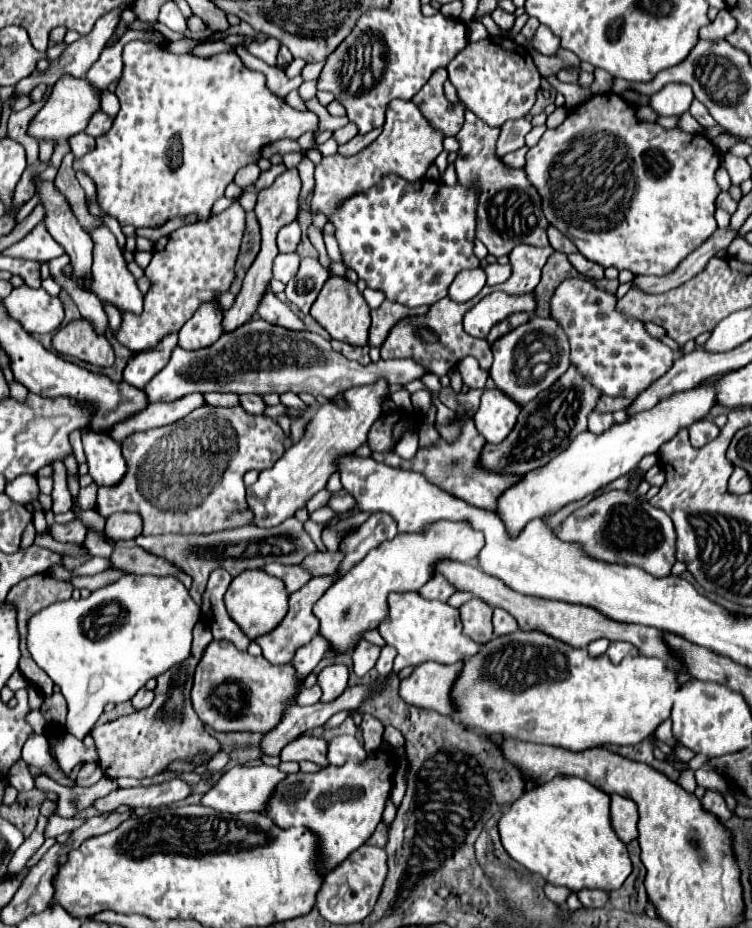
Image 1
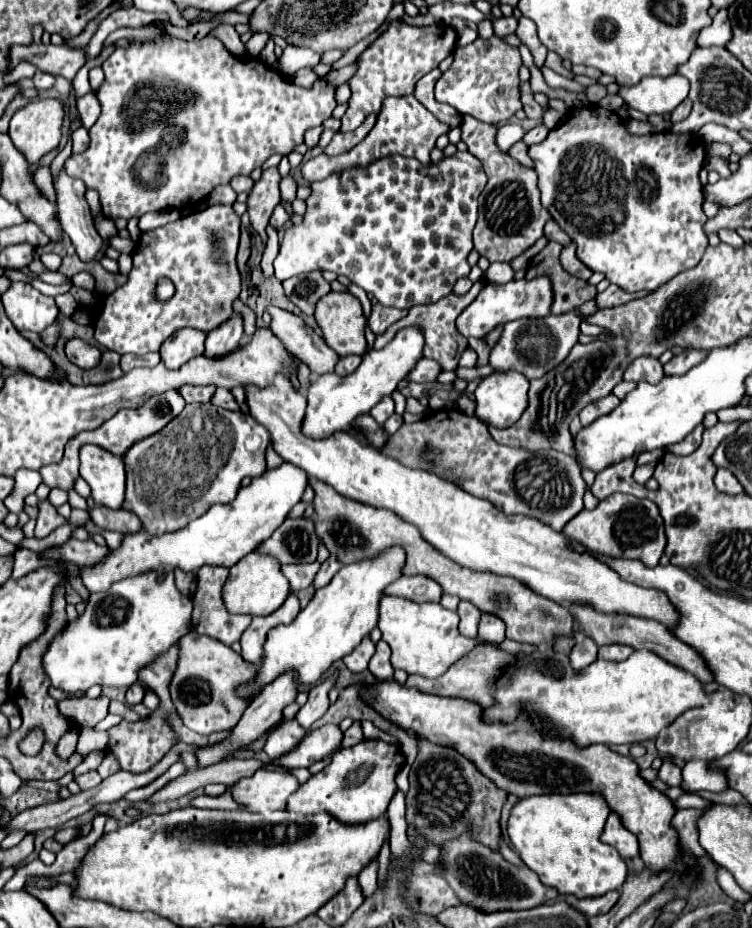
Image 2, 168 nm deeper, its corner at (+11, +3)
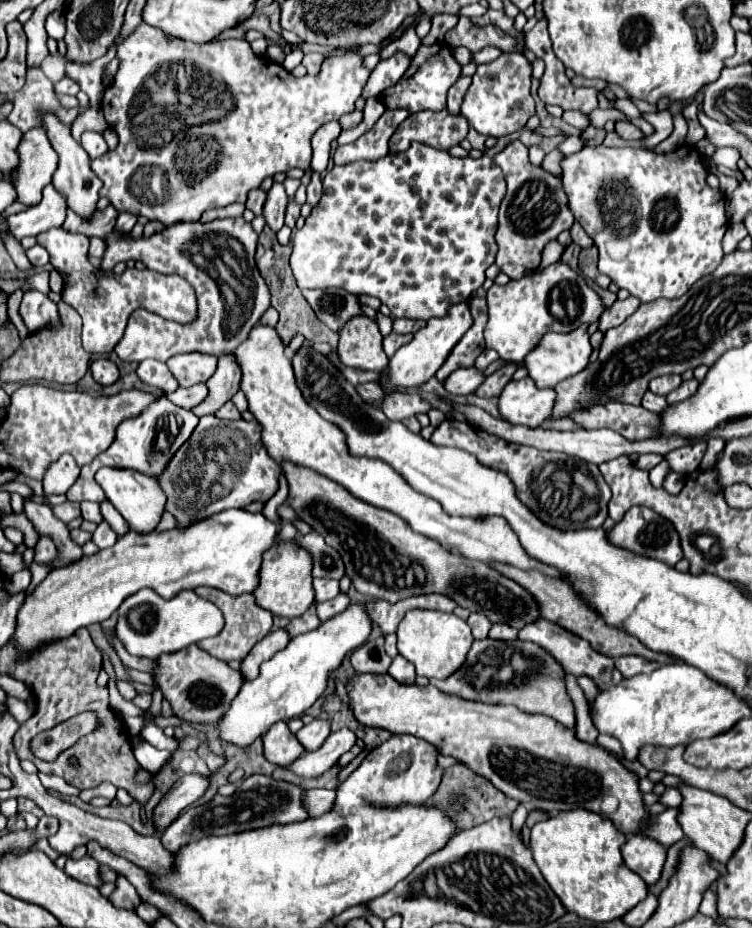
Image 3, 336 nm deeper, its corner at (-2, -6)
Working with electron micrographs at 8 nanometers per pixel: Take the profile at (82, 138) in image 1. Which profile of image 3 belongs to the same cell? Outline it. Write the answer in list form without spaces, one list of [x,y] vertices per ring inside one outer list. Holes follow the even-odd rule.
[[[85,131],[81,135],[81,147],[87,151],[89,159],[97,159],[97,157],[101,157],[101,155],[105,155],[109,151],[103,135],[95,133],[95,131]]]

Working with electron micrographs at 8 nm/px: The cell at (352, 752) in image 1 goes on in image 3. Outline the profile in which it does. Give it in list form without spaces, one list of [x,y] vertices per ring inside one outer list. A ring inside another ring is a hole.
[[[341,729],[337,733],[331,733],[327,741],[311,753],[303,753],[297,761],[289,765],[289,769],[301,777],[319,777],[329,767],[333,767],[343,753],[347,753],[355,745],[357,737],[351,729]]]

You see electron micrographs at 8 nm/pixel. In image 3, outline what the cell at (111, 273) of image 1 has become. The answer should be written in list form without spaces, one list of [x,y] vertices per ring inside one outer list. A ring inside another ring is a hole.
[[[41,111],[41,127],[45,129],[51,147],[57,151],[59,155],[59,167],[53,175],[53,185],[57,187],[57,191],[61,191],[67,197],[69,209],[73,209],[75,213],[79,213],[81,217],[87,217],[95,211],[95,203],[99,199],[99,189],[101,189],[101,179],[93,173],[91,169],[91,159],[85,153],[85,149],[71,137],[71,127],[61,123],[61,119],[57,119],[57,115],[53,115],[51,111]]]

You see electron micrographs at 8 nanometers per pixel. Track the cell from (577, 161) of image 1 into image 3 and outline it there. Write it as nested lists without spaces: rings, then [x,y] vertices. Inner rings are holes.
[[[685,145],[673,153],[657,155],[647,149],[631,147],[585,147],[561,163],[563,187],[575,221],[599,247],[599,273],[609,275],[613,283],[627,289],[643,303],[655,299],[677,299],[693,283],[713,273],[723,259],[721,239],[729,227],[725,197],[719,189],[707,185],[707,167],[701,155]]]

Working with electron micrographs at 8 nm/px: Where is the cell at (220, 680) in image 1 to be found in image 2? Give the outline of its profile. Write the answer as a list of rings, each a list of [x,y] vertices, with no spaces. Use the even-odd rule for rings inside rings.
[[[194,630],[180,638],[180,658],[174,672],[170,694],[184,724],[198,734],[212,734],[220,730],[232,730],[240,720],[240,714],[248,708],[252,698],[240,698],[236,690],[240,684],[248,684],[260,666],[244,662],[244,658],[230,646],[216,642],[214,638],[196,634]]]

